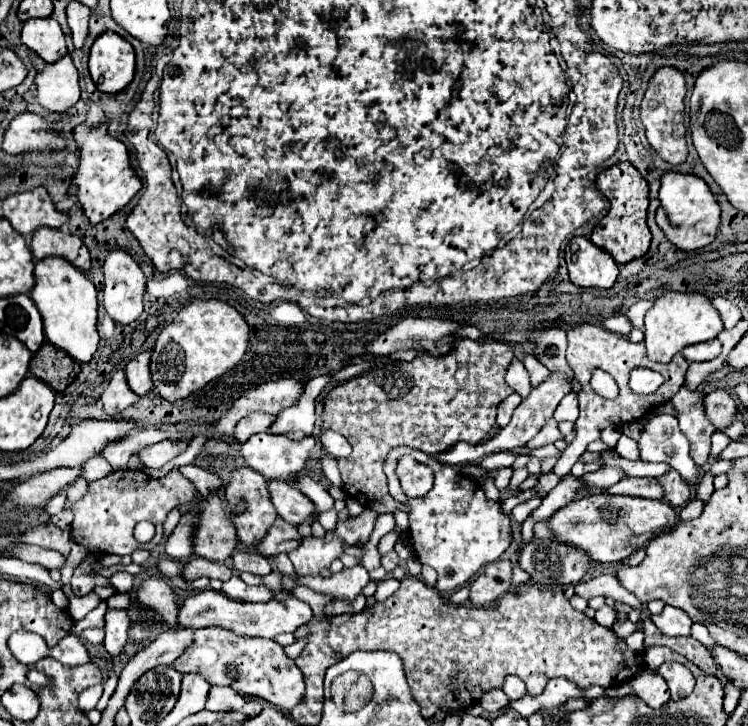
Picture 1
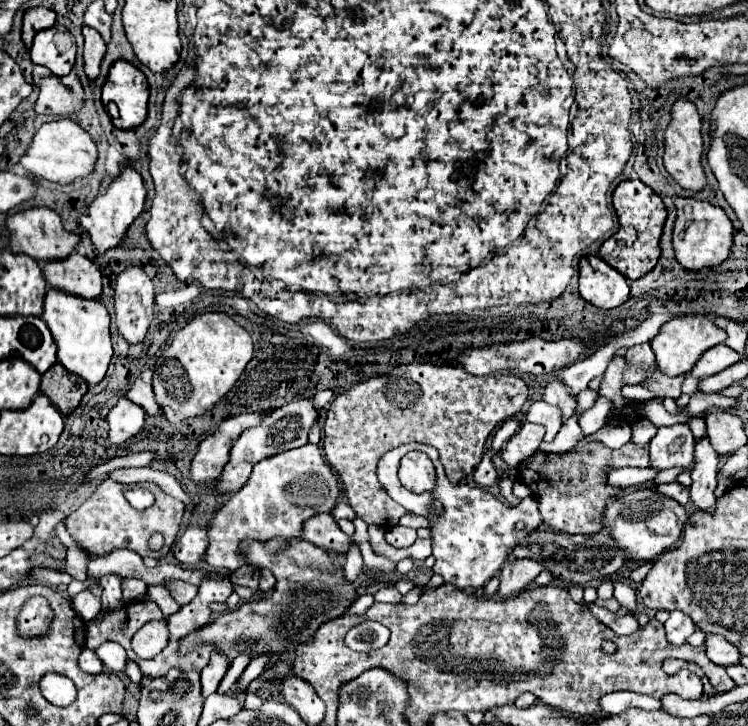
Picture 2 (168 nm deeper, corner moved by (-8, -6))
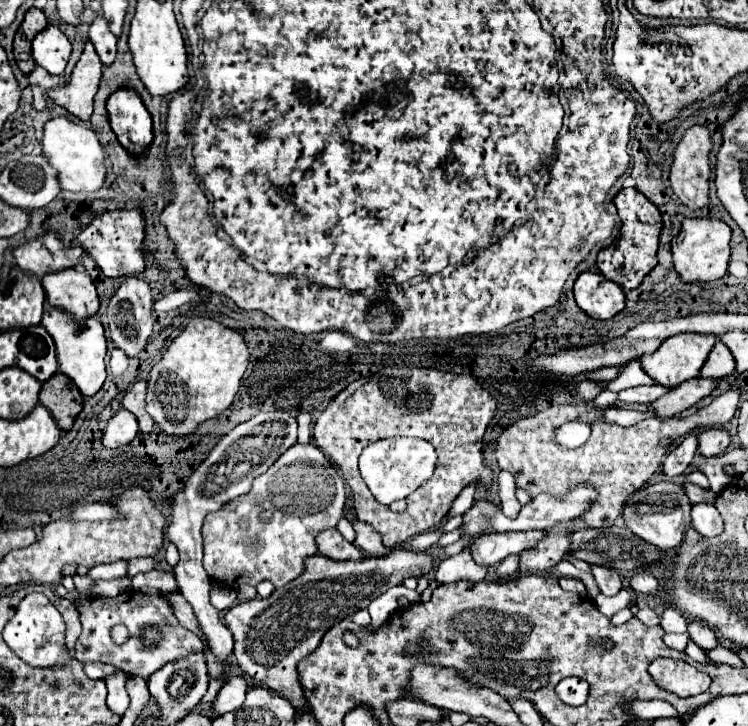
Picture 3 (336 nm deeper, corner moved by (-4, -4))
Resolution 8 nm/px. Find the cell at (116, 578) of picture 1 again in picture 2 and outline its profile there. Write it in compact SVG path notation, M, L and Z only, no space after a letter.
M149 586L147 588L147 600L155 602L163 610L165 616L179 610L179 604L171 598L171 594L169 594L169 590L165 586Z

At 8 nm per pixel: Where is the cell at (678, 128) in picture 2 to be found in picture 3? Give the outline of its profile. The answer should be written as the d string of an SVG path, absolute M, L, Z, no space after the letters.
M695 126L689 128L675 148L673 154L673 166L671 166L671 188L677 194L677 198L689 208L689 210L699 210L709 204L709 176L711 176L711 166L709 166L709 154L713 148L711 134L705 126Z

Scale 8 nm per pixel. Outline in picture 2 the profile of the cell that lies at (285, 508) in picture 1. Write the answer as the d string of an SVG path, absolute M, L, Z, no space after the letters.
M315 514L311 516L301 530L301 536L309 542L313 542L319 548L325 550L335 550L335 552L347 552L351 538L341 532L337 522L333 520L331 514Z

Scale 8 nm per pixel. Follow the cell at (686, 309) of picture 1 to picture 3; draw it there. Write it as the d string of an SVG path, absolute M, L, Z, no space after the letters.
M673 336L673 340L665 340L657 352L643 356L639 362L657 384L675 388L681 382L699 376L713 344L713 336Z

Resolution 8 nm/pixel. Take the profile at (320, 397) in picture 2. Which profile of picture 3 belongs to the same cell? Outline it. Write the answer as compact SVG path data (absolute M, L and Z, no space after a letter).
M301 412L297 417L298 422L298 438L297 442L306 444L312 438L313 424L310 412Z

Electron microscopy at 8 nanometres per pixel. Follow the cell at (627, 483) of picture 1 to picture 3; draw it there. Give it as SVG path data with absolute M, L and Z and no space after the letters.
M687 482L687 484L685 484L685 492L687 492L689 500L693 500L693 504L697 504L697 502L707 502L707 504L715 504L715 500L717 500L717 494L713 494L711 490L699 488L699 486L691 484L691 482Z

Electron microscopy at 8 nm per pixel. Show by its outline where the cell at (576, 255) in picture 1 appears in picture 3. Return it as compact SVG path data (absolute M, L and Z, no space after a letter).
M583 272L575 282L575 302L595 320L611 320L625 308L625 294L599 272Z

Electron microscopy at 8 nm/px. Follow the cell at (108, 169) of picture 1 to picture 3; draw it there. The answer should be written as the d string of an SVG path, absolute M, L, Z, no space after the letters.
M115 210L105 212L97 216L81 234L79 244L83 250L91 254L95 264L101 268L101 272L109 278L119 276L133 276L141 274L145 270L145 258L143 258L143 238L145 238L145 220L141 216L141 210Z

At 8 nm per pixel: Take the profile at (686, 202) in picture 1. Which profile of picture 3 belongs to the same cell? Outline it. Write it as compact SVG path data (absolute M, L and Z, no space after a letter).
M685 218L681 232L671 240L673 268L683 282L713 282L725 276L729 262L729 238L731 228L721 220L709 218Z

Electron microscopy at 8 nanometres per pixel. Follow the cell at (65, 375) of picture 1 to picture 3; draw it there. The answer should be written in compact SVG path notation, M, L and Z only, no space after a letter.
M55 374L41 388L41 404L49 408L61 430L71 430L77 414L83 410L83 396L73 388L73 382L65 374Z

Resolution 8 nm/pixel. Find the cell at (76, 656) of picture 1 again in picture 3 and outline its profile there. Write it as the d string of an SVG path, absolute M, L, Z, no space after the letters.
M85 664L85 674L93 680L105 680L107 676L115 674L117 668L109 666L109 664Z

